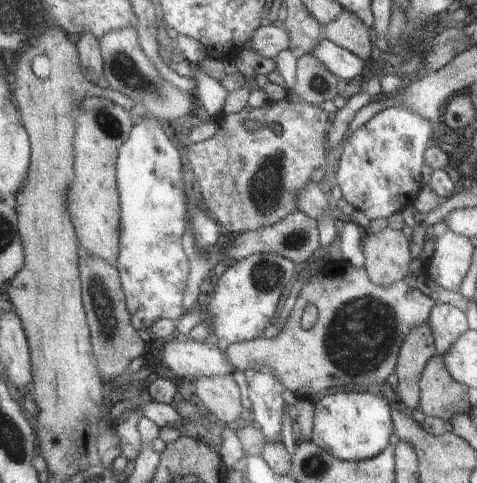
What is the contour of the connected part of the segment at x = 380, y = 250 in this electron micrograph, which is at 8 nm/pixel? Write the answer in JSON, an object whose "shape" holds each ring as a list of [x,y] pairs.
{"shape":[[[387,226],[379,233],[363,234],[364,268],[377,285],[388,286],[403,281],[411,263],[407,239]]]}

